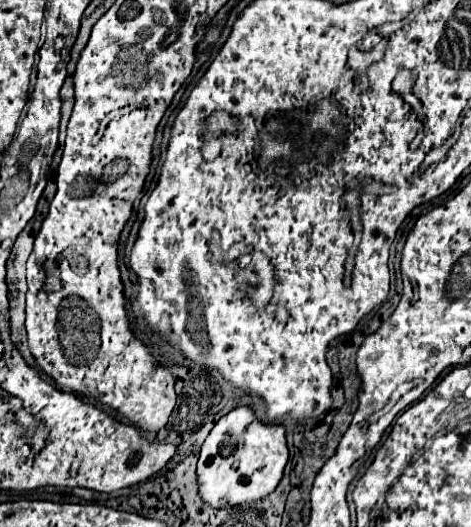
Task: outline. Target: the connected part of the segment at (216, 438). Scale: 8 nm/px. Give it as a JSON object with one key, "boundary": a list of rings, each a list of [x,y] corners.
{"boundary":[[[236,406],[214,424],[202,444],[198,460],[200,496],[214,508],[260,500],[278,486],[286,462],[288,446],[284,426],[264,424],[250,406]]]}

